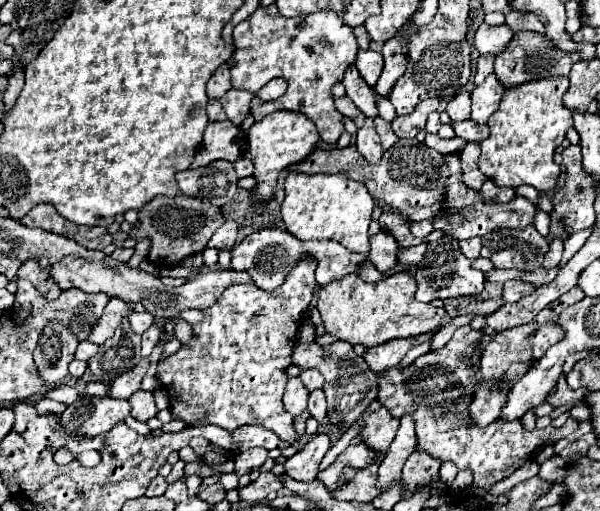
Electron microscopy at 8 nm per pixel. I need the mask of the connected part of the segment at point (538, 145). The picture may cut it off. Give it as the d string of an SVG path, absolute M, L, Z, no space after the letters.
M542 78L504 88L500 108L488 120L490 136L482 140L480 170L498 186L530 184L540 192L556 188L560 166L554 164L554 148L562 144L566 130L572 126L572 112L562 104L568 78Z

